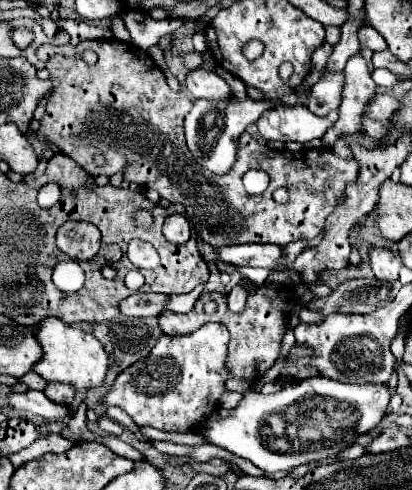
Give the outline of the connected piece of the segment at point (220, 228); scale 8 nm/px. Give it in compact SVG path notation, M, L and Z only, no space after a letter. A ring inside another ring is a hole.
M63 30L55 38L45 38L43 32L37 32L35 40L19 52L37 68L47 68L57 80L57 90L49 96L47 112L41 118L39 138L51 140L51 144L59 146L63 154L93 176L121 172L127 182L153 188L171 204L183 204L191 222L207 226L207 234L201 234L201 238L213 248L251 242L289 244L295 240L313 240L323 232L327 216L343 202L345 186L353 184L359 176L359 162L353 156L341 158L331 148L305 148L305 152L271 150L243 132L235 170L225 178L215 178L215 174L207 174L187 154L183 120L193 108L193 100L167 86L165 74L145 50L121 40L83 40L77 46L75 58L61 54L51 56L47 62L37 58L35 52L41 44L59 46L67 44L67 40L69 34ZM85 50L93 50L99 56L95 66L83 60ZM95 154L103 154L107 164L101 168L95 166ZM251 168L265 170L271 178L269 188L261 196L251 196L243 188L241 176ZM279 186L287 186L291 192L287 204L271 200L271 192Z

